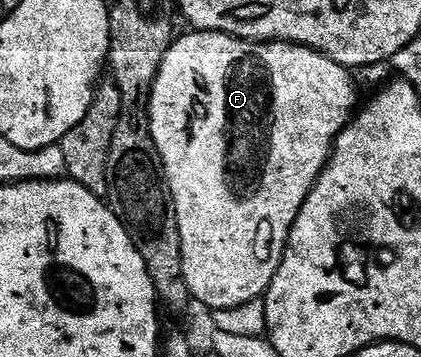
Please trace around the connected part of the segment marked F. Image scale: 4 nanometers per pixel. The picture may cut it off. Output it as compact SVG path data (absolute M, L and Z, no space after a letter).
M190 30L188 34L178 34L167 49L167 57L163 57L163 65L160 66L152 97L149 99L149 128L165 170L165 178L169 181L175 217L179 221L183 277L187 281L187 289L196 302L198 299L203 306L209 307L210 312L214 312L247 305L247 301L260 299L269 290L281 264L295 217L299 217L303 201L307 201L311 189L321 175L321 170L328 163L329 156L333 153L333 143L358 110L359 99L357 103L354 72L309 47L300 47L298 43L253 43L250 39L237 39L233 35L218 31Z

